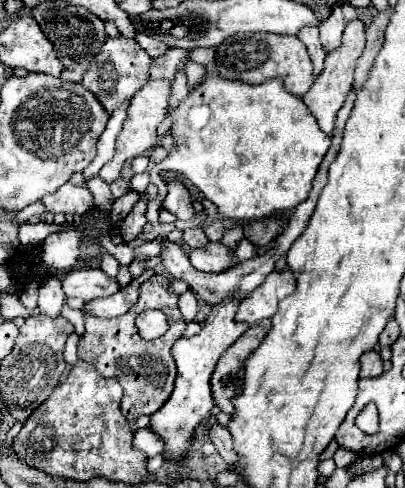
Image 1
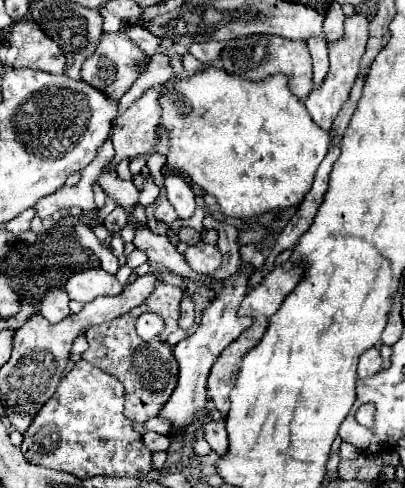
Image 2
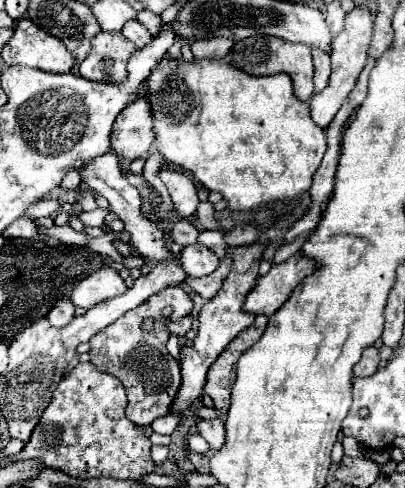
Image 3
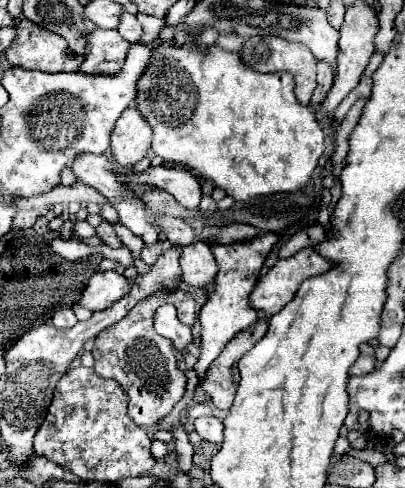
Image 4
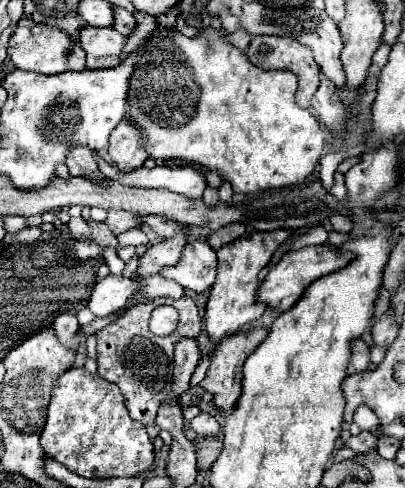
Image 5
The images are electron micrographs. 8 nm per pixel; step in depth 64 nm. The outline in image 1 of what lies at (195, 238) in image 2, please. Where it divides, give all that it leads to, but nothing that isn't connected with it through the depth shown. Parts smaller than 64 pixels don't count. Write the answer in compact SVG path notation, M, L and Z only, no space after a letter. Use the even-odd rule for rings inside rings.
M202 228L184 230L184 232L182 232L182 240L184 240L184 244L190 246L190 248L200 248L200 246L204 246L204 242L208 242L208 238L206 238L204 232L202 232Z

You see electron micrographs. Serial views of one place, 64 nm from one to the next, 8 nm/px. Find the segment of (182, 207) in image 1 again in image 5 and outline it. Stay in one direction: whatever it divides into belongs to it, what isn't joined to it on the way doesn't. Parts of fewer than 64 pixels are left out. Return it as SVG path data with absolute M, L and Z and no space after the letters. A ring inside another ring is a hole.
M96 154L96 162L100 164L100 172L114 182L138 188L166 188L170 192L182 194L186 198L198 200L206 188L206 176L192 166L156 166L156 168L140 168L134 172L120 172L112 164L104 162L102 156Z

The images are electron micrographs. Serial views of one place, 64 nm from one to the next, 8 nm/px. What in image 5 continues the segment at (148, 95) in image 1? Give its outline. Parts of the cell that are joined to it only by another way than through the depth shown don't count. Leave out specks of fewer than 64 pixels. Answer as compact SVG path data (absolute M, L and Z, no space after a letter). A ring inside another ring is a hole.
M124 118L110 136L108 156L112 164L122 172L132 172L142 168L142 164L148 158L148 152L140 144L140 130L130 124L128 118Z

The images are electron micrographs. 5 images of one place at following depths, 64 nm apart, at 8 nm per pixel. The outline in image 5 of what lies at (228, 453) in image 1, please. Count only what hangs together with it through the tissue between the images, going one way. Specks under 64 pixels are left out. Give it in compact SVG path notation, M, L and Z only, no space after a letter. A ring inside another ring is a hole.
M200 412L196 418L192 418L190 428L200 436L218 436L220 434L220 424L214 420L210 412Z

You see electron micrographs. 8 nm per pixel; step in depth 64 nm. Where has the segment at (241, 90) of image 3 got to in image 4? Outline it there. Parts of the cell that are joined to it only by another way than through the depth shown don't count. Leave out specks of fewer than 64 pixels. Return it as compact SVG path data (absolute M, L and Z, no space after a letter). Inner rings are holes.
M172 42L152 44L152 46L154 46L152 60L148 62L148 68L144 70L144 74L138 80L138 92L136 92L134 106L140 108L140 114L144 116L144 120L148 120L148 124L152 128L152 150L156 156L160 156L164 162L174 162L178 166L194 168L198 172L198 176L212 180L218 188L224 188L228 192L228 196L232 196L236 202L248 202L252 198L268 196L268 194L276 194L276 192L296 192L308 184L314 170L318 168L320 156L324 154L324 132L322 132L314 112L308 106L298 104L298 100L294 96L296 84L294 84L294 76L290 72L274 72L274 74L254 72L252 68L248 68L240 62L238 54L226 52L218 46L210 46L206 52L198 50L196 46L192 50L184 50L182 46L174 46Z

